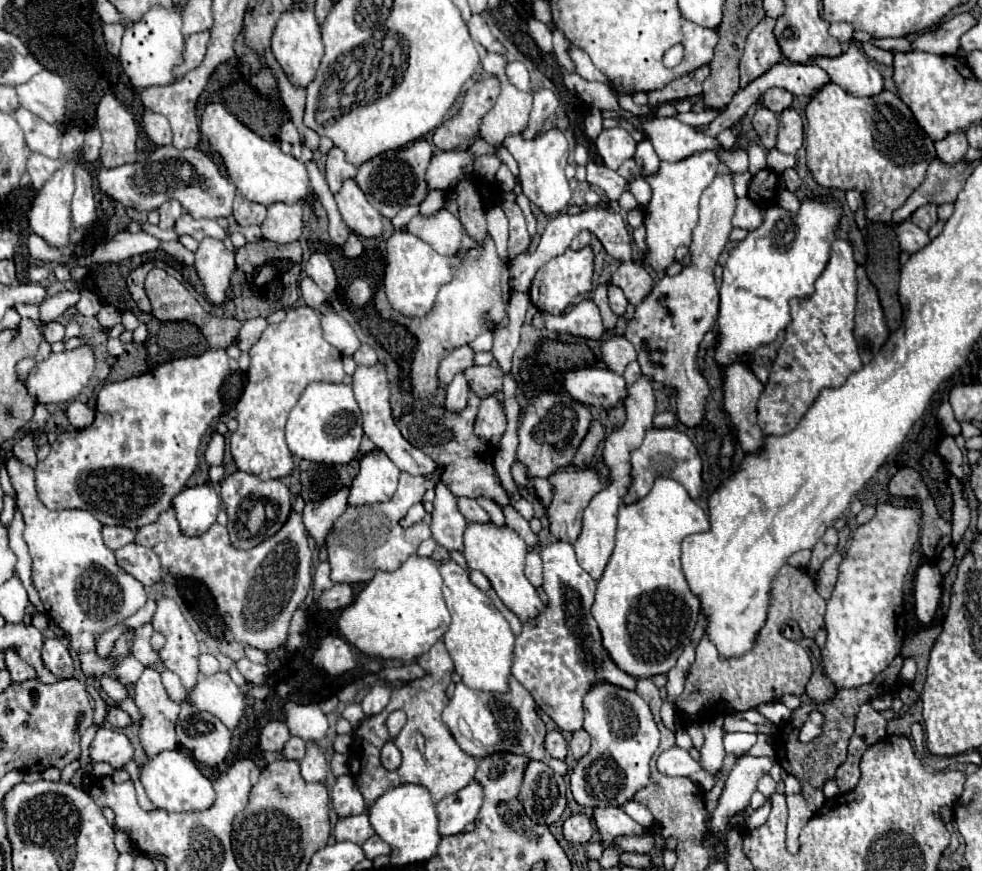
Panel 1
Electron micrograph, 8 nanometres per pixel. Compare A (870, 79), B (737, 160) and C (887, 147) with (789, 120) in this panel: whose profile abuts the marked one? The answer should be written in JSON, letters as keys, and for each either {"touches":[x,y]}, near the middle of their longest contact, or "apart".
{"A":"apart","B":"apart","C":{"touches":[803,132]}}

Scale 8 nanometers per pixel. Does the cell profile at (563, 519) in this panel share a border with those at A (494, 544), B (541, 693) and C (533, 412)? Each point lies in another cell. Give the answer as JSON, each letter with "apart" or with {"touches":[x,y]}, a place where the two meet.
{"A":"apart","B":{"touches":[563,541]},"C":{"touches":[559,469]}}

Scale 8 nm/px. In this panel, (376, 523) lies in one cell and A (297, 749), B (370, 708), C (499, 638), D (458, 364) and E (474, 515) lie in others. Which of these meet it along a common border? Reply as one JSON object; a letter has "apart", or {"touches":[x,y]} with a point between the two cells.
{"A":"apart","B":"apart","C":"apart","D":"apart","E":"apart"}

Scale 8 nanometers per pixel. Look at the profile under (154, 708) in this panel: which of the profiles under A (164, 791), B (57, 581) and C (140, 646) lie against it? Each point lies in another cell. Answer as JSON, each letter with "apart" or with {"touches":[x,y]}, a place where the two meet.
{"A":{"touches":[163,751]},"B":{"touches":[140,676]},"C":{"touches":[155,666]}}

